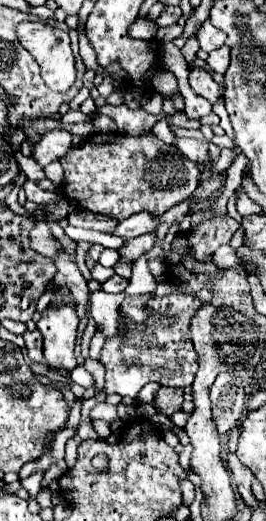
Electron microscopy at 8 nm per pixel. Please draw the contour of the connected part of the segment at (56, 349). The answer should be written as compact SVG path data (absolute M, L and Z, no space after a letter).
M60 305L56 307L56 311L46 311L42 315L42 319L36 323L38 331L44 337L44 359L48 365L56 365L58 369L66 369L72 371L76 367L76 359L74 359L74 341L76 341L76 329L78 329L78 315L74 311L74 307L68 305Z

